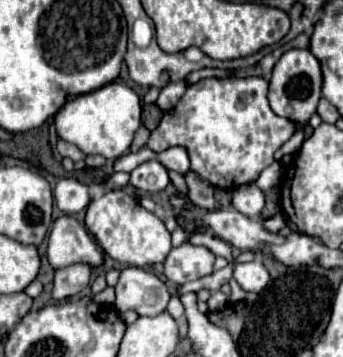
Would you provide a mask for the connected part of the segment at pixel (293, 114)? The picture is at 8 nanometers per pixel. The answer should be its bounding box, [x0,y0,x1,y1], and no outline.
[269,48,321,126]

